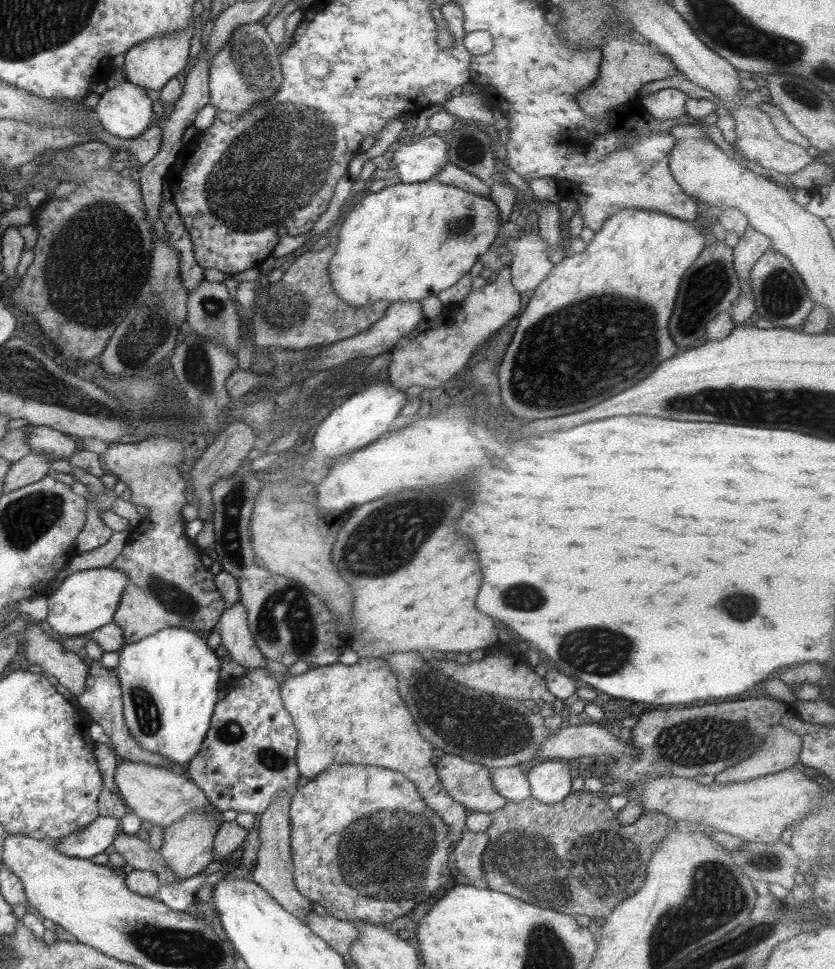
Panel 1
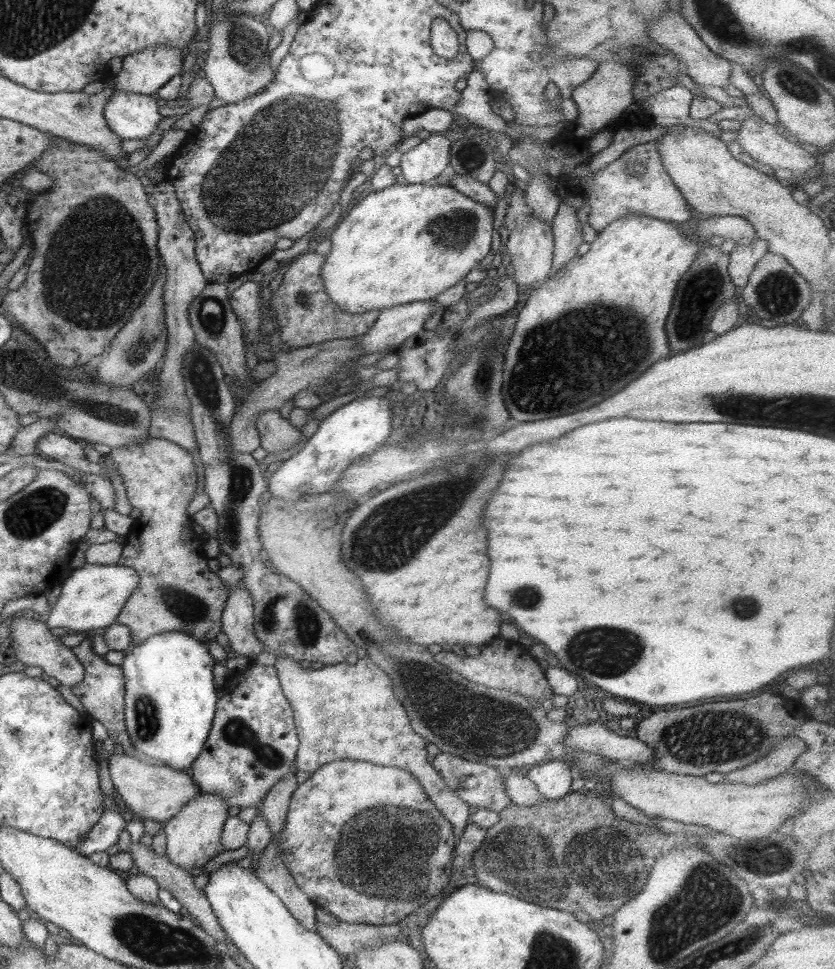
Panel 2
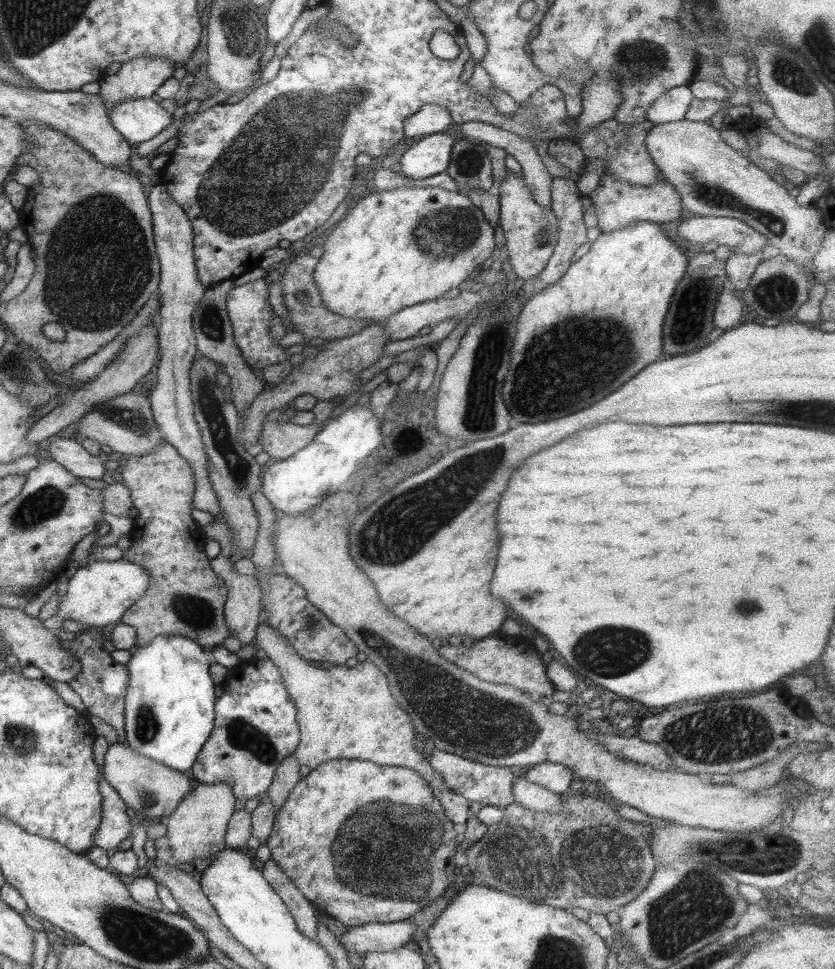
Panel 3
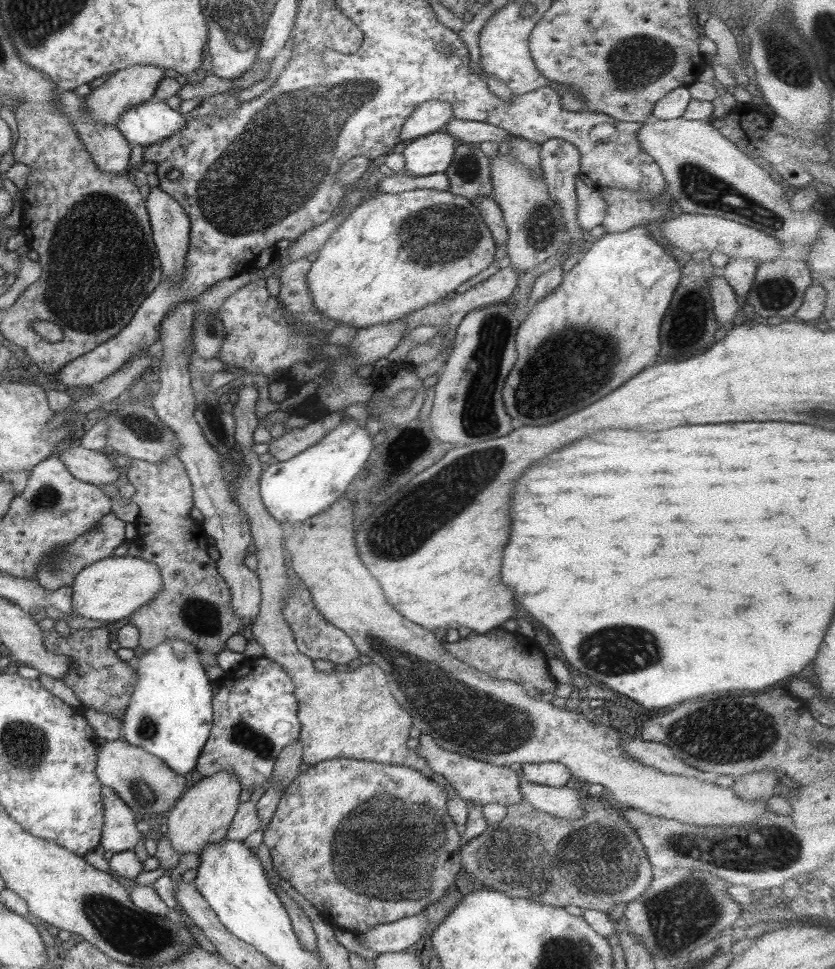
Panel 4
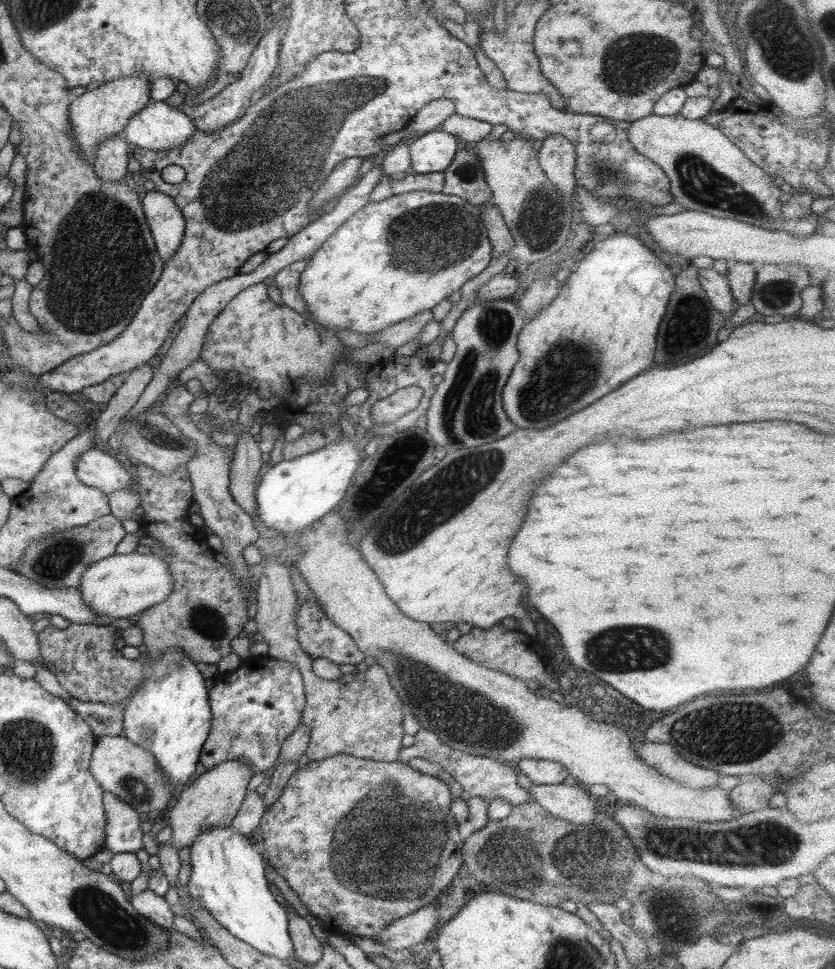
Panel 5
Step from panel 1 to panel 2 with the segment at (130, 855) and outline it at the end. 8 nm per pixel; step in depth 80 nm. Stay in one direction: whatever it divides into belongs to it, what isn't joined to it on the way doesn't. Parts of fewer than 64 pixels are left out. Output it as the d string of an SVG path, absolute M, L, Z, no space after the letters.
M131 842L127 852L132 856L135 868L149 878L152 878L159 889L167 890L171 896L180 904L181 908L185 908L188 914L193 916L196 924L201 927L211 938L216 940L221 947L225 942L229 942L226 932L220 927L214 912L211 910L210 904L202 890L195 887L192 876L185 870L176 867L168 861L166 856L155 854L150 847L141 845L138 842Z

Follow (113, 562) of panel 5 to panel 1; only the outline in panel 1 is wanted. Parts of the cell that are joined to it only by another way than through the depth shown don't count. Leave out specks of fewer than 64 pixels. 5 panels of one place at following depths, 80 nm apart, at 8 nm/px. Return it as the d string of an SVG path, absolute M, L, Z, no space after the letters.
M113 567L90 568L74 572L64 578L50 597L47 597L48 611L45 621L54 632L69 637L84 635L105 626L112 621L127 583L127 575Z

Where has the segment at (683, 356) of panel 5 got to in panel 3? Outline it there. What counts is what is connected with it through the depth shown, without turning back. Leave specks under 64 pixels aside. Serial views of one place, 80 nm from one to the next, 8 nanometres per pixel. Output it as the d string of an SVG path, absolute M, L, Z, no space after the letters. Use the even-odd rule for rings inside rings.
M699 253L688 262L688 268L677 283L669 304L669 320L665 316L663 326L671 326L671 342L689 342L687 350L699 350L707 346L707 336L713 330L711 316L718 292L728 285L724 264L715 260L714 254ZM689 278L689 282L687 282Z

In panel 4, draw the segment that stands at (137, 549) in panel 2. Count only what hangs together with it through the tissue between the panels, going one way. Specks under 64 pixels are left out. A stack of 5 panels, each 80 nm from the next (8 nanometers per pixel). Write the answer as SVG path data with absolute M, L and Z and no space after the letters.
M170 454L157 464L132 459L124 478L136 490L130 496L130 501L139 509L134 523L137 531L134 539L139 540L138 547L141 549L141 555L137 557L155 563L162 580L158 595L128 616L128 624L139 631L138 645L147 651L157 644L163 644L165 640L182 640L193 646L197 652L205 650L209 654L219 654L221 650L225 650L225 640L241 632L242 620L234 615L234 610L230 607L231 591L217 572L216 561L207 555L208 538L203 534L199 523L189 516L192 488L183 463L175 454Z

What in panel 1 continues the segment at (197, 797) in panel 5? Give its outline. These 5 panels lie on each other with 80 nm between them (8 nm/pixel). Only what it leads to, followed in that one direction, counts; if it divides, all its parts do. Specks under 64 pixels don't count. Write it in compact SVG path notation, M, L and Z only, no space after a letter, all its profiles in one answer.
M189 812L181 820L175 820L171 826L164 829L163 842L158 852L179 880L199 874L214 860L213 845L218 826L213 819L213 812Z

